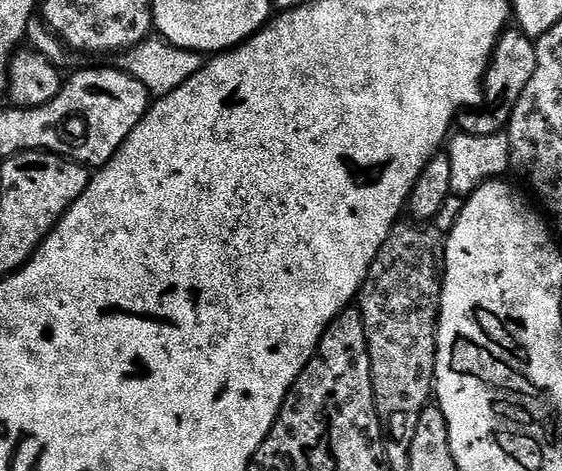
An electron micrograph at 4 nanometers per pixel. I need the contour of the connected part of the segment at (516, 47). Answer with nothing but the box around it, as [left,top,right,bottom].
[457,28,535,137]

